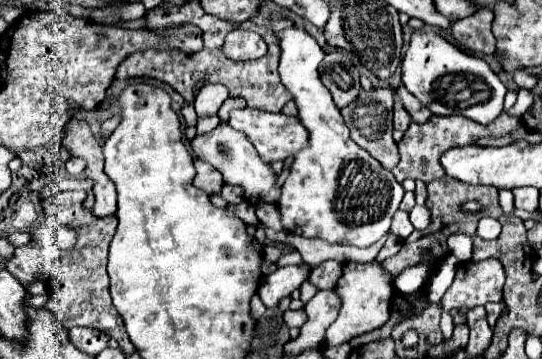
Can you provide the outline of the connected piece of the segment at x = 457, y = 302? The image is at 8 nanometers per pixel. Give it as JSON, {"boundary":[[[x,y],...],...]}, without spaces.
{"boundary":[[[489,258],[481,262],[461,262],[455,280],[443,296],[445,310],[467,312],[487,302],[501,302],[505,284],[505,270],[499,260]]]}

